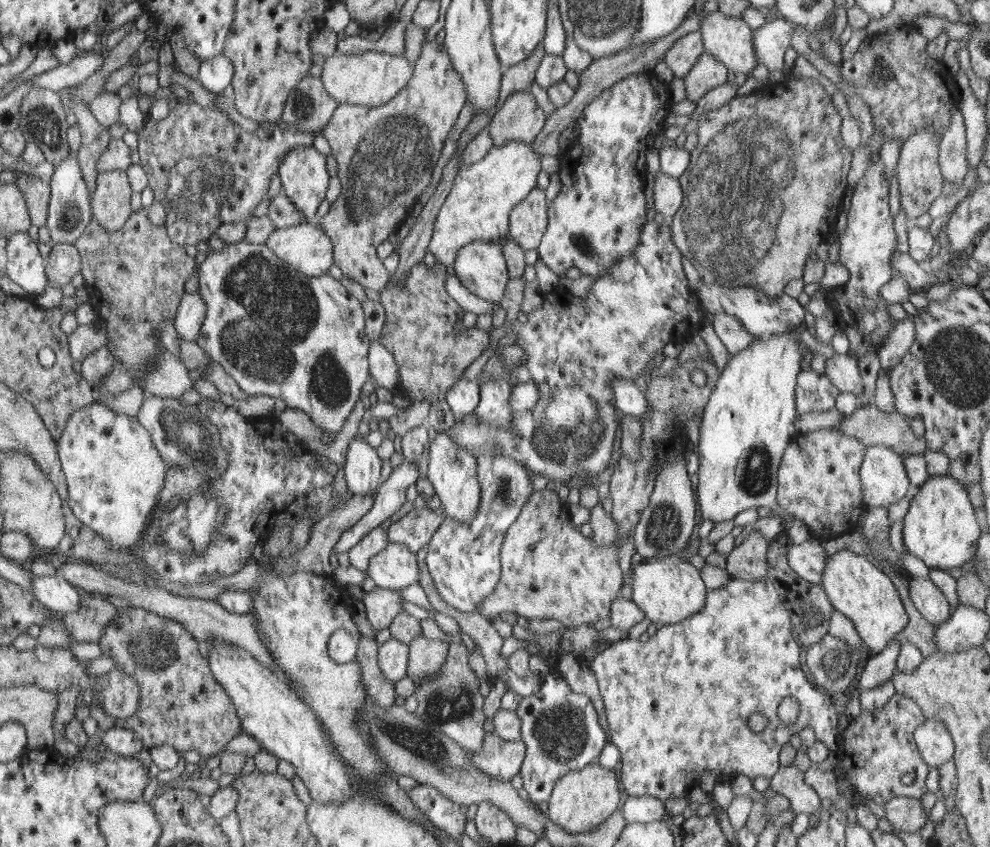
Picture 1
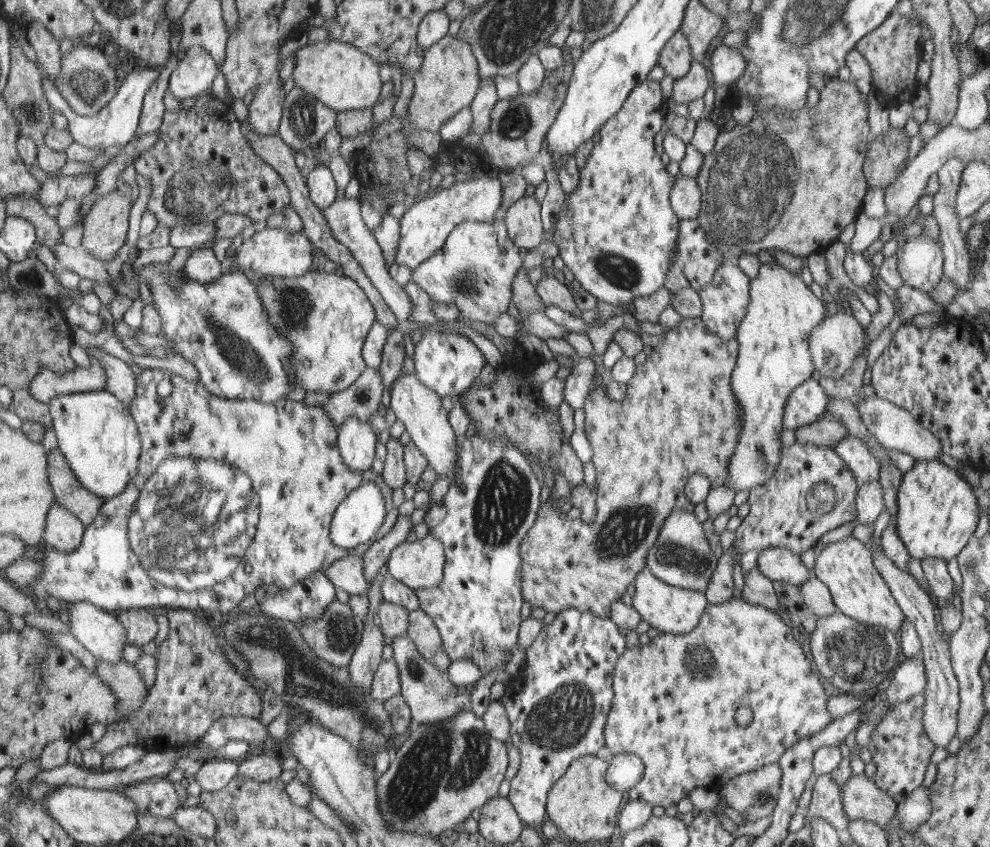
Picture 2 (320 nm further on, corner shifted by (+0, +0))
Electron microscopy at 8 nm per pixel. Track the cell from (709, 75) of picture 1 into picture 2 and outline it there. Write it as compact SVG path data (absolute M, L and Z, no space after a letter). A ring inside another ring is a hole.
M691 62L690 69L684 77L674 79L669 100L674 103L688 103L704 96L711 84L706 62Z

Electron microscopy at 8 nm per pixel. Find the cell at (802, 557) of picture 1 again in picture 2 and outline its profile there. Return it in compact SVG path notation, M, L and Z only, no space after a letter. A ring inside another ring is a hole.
M770 548L758 552L757 570L770 581L800 585L808 579L807 569L799 561L799 555L786 548Z

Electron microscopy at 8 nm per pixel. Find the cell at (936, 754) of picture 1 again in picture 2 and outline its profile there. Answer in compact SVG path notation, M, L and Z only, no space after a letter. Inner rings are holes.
M872 533L869 539L870 544L866 544L872 556L873 566L881 575L883 582L888 586L891 596L904 614L904 618L913 623L918 639L920 640L921 661L926 676L924 686L924 705L922 712L922 723L925 734L934 742L935 747L945 747L956 734L957 715L959 706L958 680L955 678L950 667L948 641L946 636L940 631L937 622L937 603L932 601L918 585L916 580L904 570L897 568L892 560L885 556L883 549L873 544Z

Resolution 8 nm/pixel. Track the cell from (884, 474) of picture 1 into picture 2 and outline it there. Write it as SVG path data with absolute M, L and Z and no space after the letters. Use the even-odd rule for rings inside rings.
M854 436L845 438L832 447L833 453L852 472L858 485L878 480L879 464L865 444Z

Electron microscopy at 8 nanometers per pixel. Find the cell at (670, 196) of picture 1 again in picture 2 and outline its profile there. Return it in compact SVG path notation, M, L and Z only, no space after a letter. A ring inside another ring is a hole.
M678 176L668 199L679 220L691 220L697 218L704 198L693 177Z

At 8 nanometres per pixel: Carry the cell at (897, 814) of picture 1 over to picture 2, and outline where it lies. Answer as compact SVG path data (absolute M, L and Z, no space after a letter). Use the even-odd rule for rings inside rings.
M851 774L840 786L840 795L841 810L849 821L863 819L885 827L896 814L896 802L863 774Z

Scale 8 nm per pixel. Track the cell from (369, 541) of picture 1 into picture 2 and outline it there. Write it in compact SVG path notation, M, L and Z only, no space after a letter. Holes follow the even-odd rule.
M349 555L339 558L323 571L334 588L347 592L349 596L364 594L368 588L361 556Z

